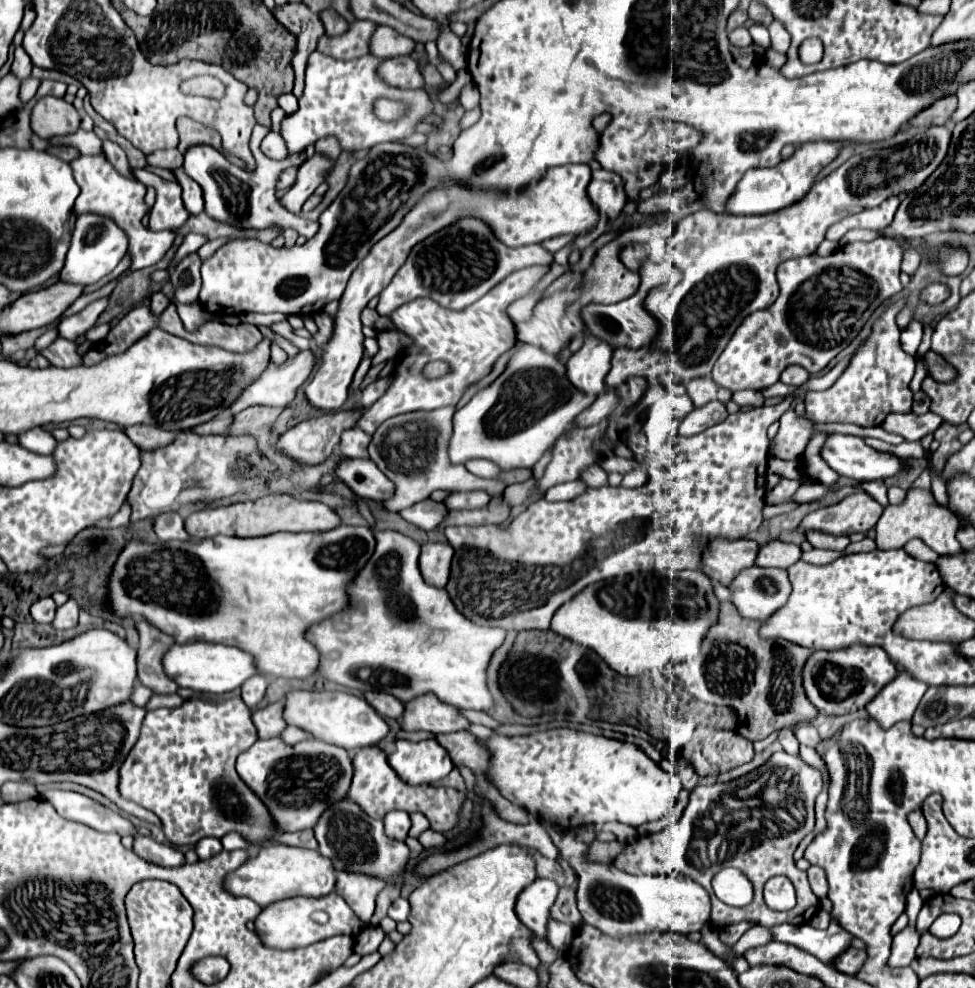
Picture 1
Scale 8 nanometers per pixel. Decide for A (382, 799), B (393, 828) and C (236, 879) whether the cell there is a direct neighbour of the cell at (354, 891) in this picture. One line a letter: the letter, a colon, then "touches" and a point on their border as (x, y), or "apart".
A: apart
B: apart
C: touches (335, 880)

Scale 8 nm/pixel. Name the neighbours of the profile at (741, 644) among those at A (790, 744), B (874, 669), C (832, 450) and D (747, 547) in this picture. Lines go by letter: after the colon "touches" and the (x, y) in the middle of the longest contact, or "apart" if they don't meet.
A: touches (784, 728)
B: touches (804, 686)
C: apart
D: touches (720, 583)

